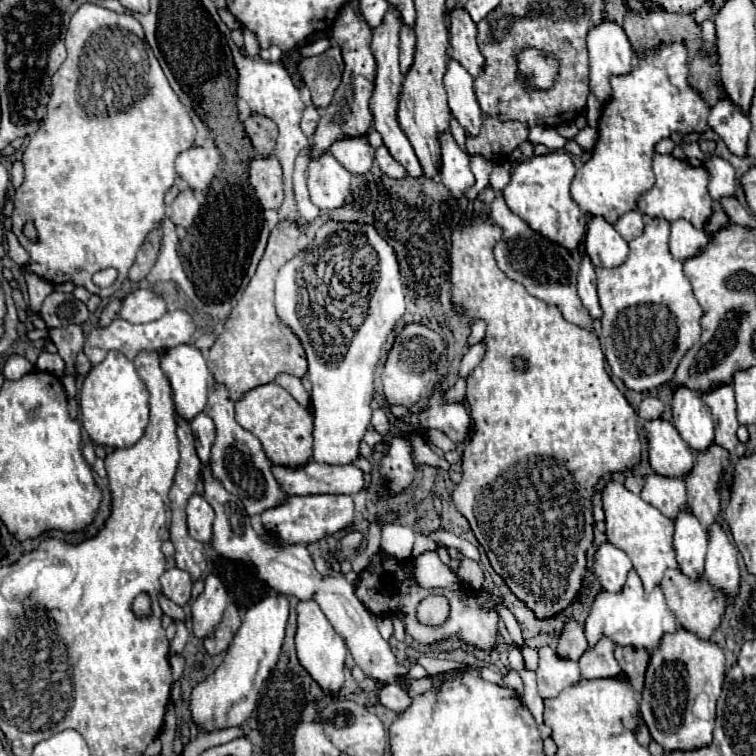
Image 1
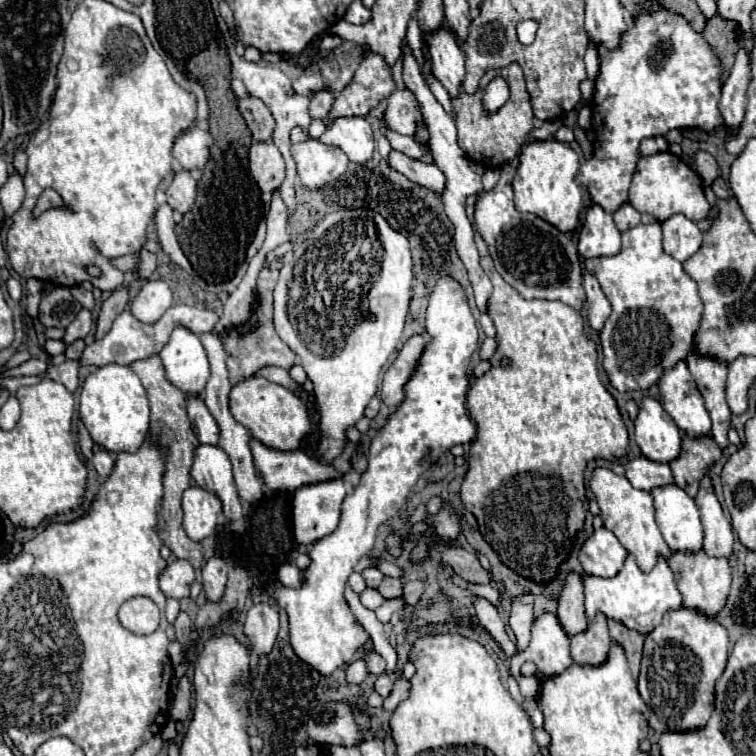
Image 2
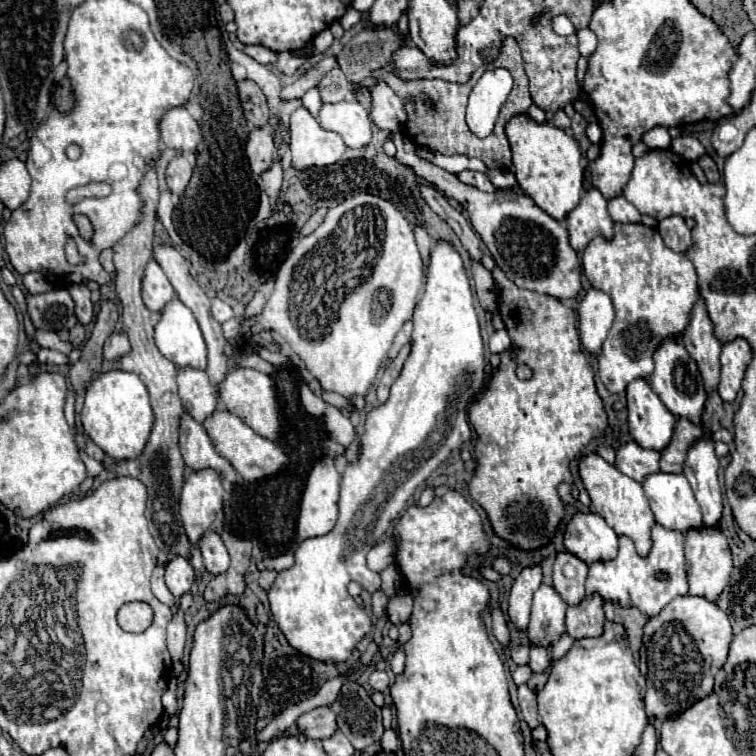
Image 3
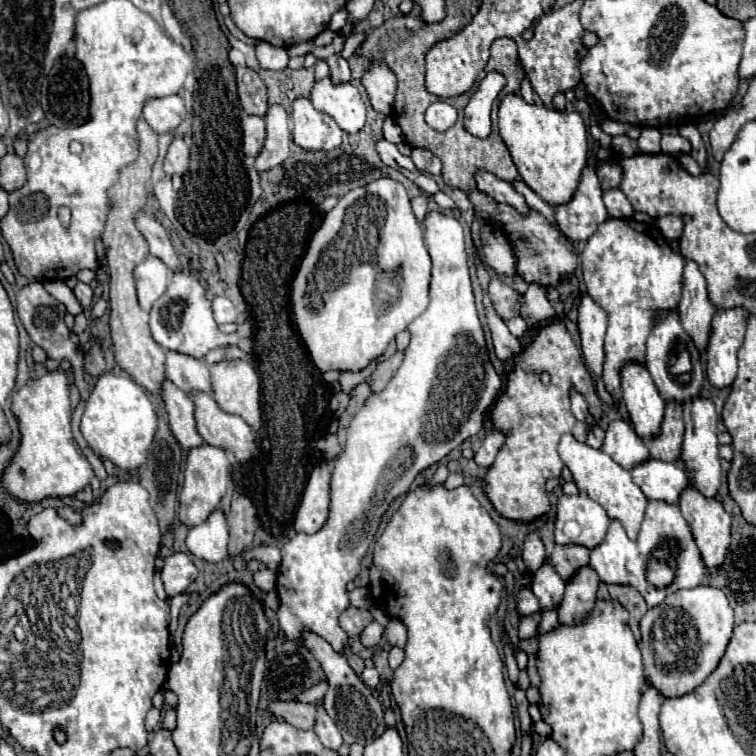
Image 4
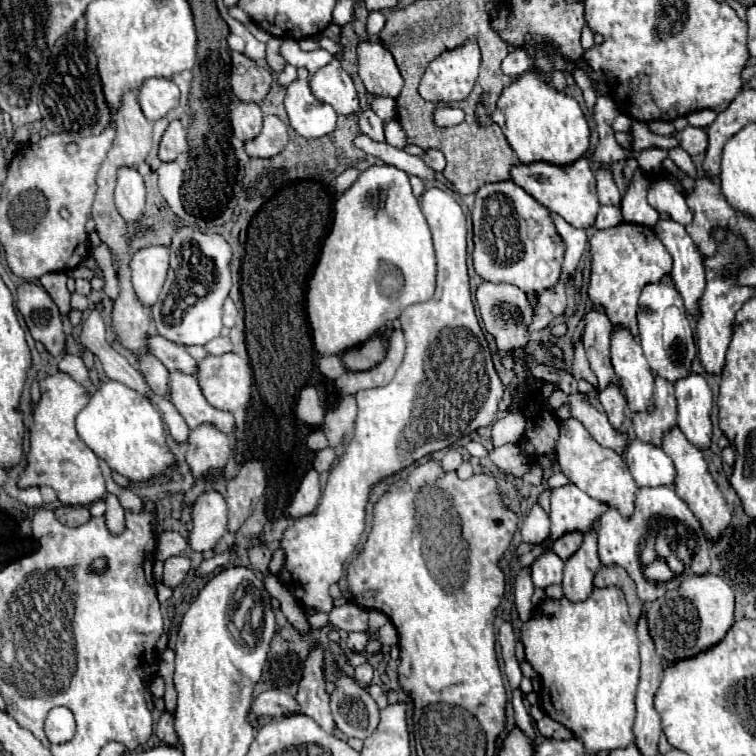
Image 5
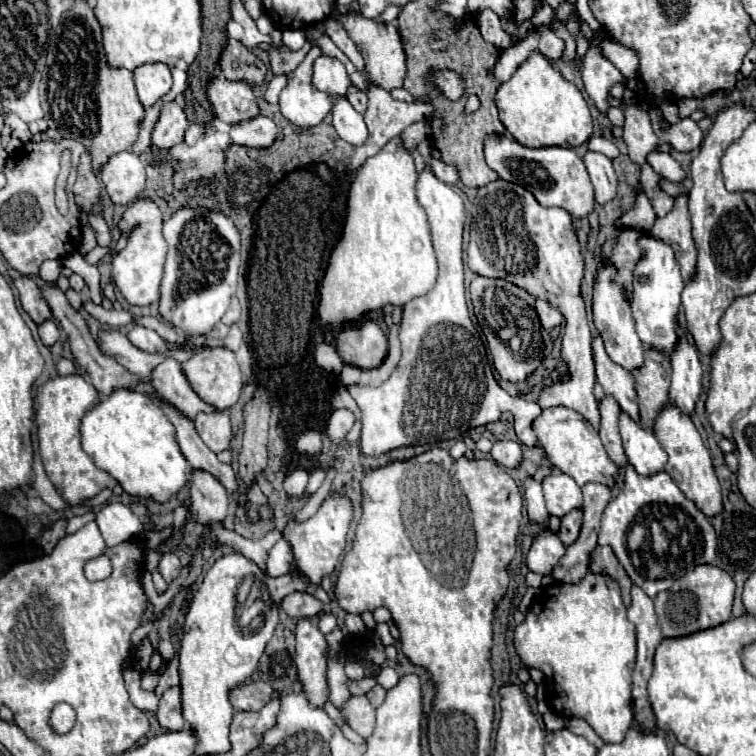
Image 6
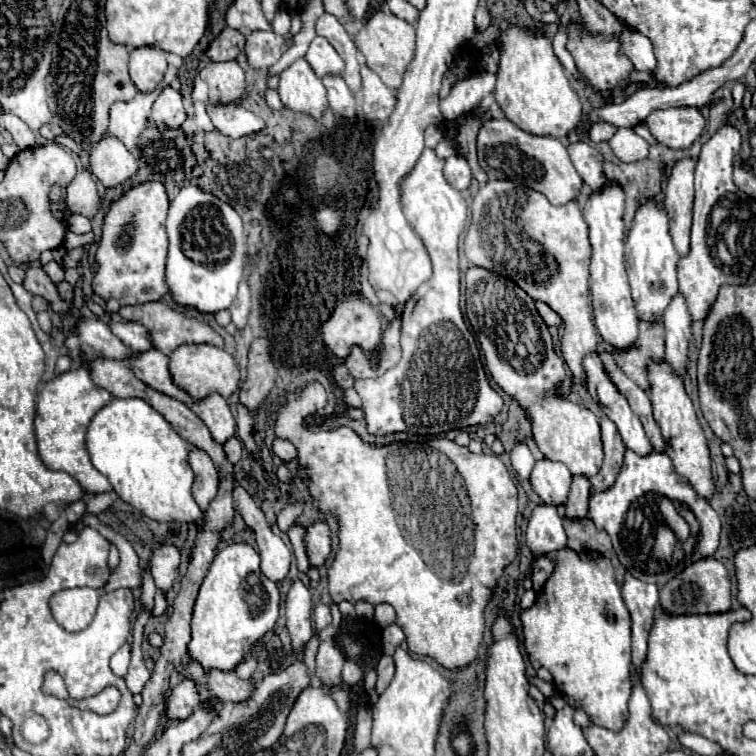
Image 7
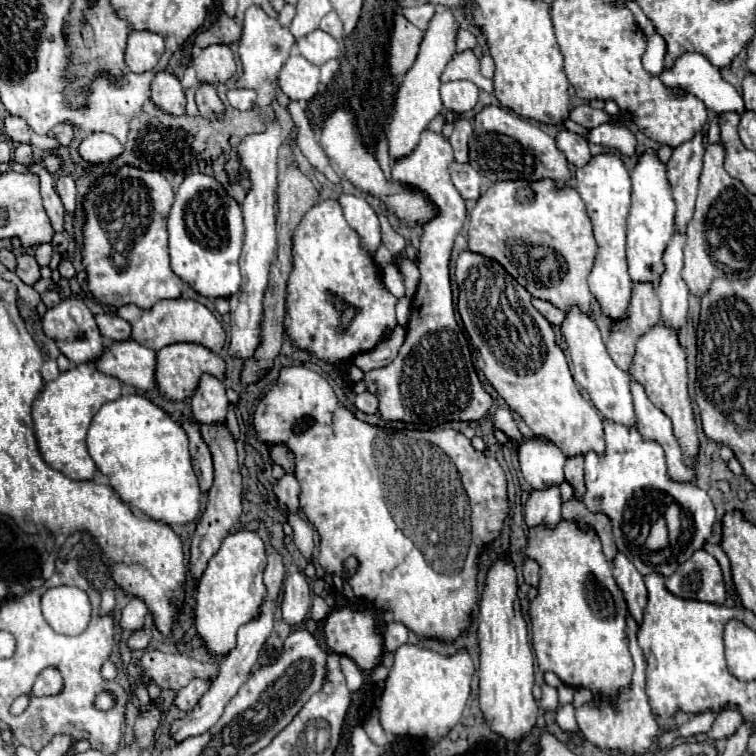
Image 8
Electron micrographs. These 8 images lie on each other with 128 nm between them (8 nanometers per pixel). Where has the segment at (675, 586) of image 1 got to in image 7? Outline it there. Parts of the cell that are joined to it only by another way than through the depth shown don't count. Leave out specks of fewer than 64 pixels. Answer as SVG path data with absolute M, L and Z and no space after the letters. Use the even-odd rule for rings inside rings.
M652 362L648 366L648 378L652 384L650 400L654 406L654 420L658 420L662 438L666 440L664 452L666 452L666 456L670 456L670 460L674 464L674 472L678 474L680 480L686 480L694 488L694 492L698 492L698 496L706 496L706 500L710 500L714 494L714 478L712 478L712 470L710 470L712 460L710 460L704 430L694 414L692 400L684 392L682 378L678 378L670 370L668 362Z

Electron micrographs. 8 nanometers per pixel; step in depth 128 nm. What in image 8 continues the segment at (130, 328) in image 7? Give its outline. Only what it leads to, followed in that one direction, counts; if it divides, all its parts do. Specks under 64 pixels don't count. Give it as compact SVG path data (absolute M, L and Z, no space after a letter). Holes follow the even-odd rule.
M100 314L96 316L96 322L108 342L124 342L130 338L130 324L126 324L126 320L118 318L116 314Z

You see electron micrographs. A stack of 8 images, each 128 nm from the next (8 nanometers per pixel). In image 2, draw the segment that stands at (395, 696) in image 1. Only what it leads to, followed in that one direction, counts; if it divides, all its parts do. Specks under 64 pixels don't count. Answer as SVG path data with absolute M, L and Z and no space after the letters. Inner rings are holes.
M380 674L380 676L378 676L374 690L376 690L382 698L388 698L388 696L390 696L390 692L392 692L392 680L388 678L388 674Z

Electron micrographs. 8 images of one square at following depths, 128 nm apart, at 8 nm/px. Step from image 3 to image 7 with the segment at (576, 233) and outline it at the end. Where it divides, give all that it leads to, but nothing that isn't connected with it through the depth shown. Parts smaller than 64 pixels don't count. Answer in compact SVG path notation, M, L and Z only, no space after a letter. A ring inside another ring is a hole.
M486 120L478 132L478 160L490 180L510 180L542 192L550 204L562 206L582 192L582 178L574 168L566 144L552 136L532 136L516 128L510 120Z

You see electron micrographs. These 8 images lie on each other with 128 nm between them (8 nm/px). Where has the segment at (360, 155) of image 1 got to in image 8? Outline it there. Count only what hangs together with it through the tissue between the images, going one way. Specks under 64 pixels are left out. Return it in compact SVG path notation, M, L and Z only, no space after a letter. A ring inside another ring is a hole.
M314 30L308 36L300 38L296 46L298 46L298 52L316 66L322 66L328 60L338 60L342 54L340 44L322 30Z

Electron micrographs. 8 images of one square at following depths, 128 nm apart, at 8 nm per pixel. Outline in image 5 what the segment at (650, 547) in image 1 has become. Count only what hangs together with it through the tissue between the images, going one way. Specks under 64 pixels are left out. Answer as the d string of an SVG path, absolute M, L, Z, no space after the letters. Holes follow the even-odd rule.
M576 418L560 422L560 438L556 444L556 452L558 452L558 464L572 484L576 484L594 500L600 500L610 508L616 508L622 516L630 516L630 512L634 512L634 496L638 494L638 486L634 484L626 468L626 462L614 450L602 448L586 432L582 422L578 422Z

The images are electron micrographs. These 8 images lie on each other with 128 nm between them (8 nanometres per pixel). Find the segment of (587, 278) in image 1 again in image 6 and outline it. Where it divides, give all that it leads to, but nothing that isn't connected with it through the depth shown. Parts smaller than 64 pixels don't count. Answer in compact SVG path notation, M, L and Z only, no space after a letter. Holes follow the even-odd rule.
M600 336L592 340L592 352L594 352L594 364L596 364L596 378L606 394L614 396L620 404L620 408L632 418L638 420L638 398L634 390L634 380L630 380L630 372L622 366L614 364L606 350Z

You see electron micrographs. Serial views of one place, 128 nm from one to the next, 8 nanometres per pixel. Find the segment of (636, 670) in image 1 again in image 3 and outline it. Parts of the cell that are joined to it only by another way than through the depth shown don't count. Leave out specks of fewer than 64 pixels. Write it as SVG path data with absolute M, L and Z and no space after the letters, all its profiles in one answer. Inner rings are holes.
M604 602L604 610L606 610L606 620L622 624L626 628L630 650L632 650L634 658L638 660L638 648L642 644L642 628L648 622L646 616L640 614L636 608L620 608L612 602Z

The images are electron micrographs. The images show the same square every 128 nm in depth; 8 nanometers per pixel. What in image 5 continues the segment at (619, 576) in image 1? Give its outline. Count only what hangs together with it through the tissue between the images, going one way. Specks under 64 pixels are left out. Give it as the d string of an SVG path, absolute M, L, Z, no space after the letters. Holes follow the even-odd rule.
M568 484L568 486L552 490L550 504L552 504L552 510L550 510L550 522L552 522L552 526L550 526L550 538L548 538L546 552L550 550L552 542L558 540L558 536L564 536L566 532L582 532L582 534L592 532L594 530L594 522L598 522L600 516L608 508L604 502L598 502L598 500L590 498L586 492L582 492L576 484ZM530 566L522 568L516 576L516 584L514 584L514 596L516 596L516 606L518 606L518 614L522 618L522 622L530 620L530 614L534 610L534 606L530 604L530 596L534 592L534 584L530 580Z

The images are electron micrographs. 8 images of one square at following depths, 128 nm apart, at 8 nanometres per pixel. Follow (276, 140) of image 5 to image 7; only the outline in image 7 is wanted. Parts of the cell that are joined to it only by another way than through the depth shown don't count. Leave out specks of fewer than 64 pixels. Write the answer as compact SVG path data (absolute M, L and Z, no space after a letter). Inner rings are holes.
M216 104L208 108L208 114L212 118L212 124L216 126L218 132L230 138L242 138L254 132L262 132L266 128L266 122L252 114L250 110L234 104Z

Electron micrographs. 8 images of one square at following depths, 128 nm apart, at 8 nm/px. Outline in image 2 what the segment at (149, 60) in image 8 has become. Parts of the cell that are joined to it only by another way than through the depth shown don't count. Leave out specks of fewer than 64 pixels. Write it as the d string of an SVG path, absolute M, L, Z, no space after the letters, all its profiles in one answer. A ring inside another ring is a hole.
M192 128L176 140L172 154L182 168L202 172L202 168L208 164L212 144L214 142L208 132L202 132L200 128Z

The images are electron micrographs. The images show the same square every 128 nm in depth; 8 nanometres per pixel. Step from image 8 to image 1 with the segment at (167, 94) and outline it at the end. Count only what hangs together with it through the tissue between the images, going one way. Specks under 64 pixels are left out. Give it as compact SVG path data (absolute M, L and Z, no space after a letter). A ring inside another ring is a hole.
M186 190L186 192L180 192L176 196L176 200L170 204L168 218L176 226L182 226L182 228L188 230L190 224L194 224L194 218L198 216L198 210L200 210L200 204L198 204L196 196L192 194L192 190Z

